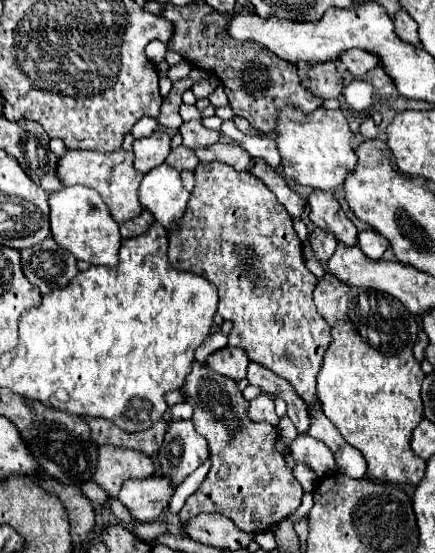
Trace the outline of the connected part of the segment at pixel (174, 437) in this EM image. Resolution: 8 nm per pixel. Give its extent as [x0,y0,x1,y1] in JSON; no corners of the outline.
[157,421,209,487]

